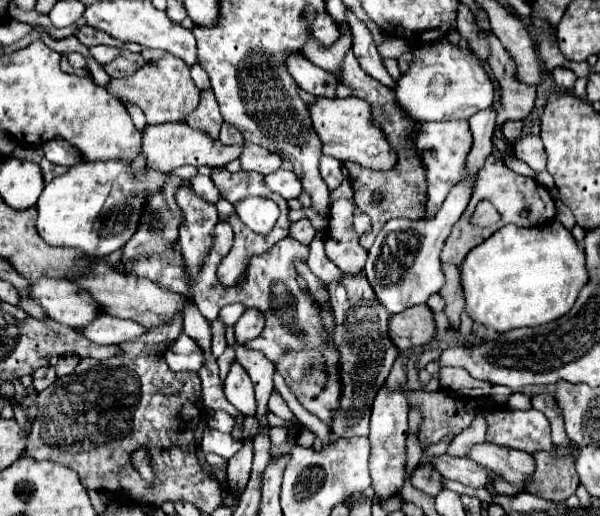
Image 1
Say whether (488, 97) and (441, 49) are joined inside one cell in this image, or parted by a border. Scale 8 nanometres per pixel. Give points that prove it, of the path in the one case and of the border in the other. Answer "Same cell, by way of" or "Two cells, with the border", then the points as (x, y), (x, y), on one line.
Same cell, by way of (476, 97)

